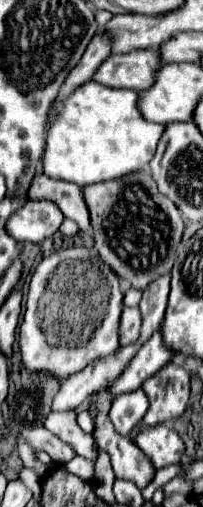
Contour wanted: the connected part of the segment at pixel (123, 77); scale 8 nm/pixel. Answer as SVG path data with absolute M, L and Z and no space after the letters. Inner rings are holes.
M155 48L135 50L131 54L119 54L115 58L107 58L95 78L99 84L109 88L133 88L143 92L153 86L155 72L161 66L161 56Z

